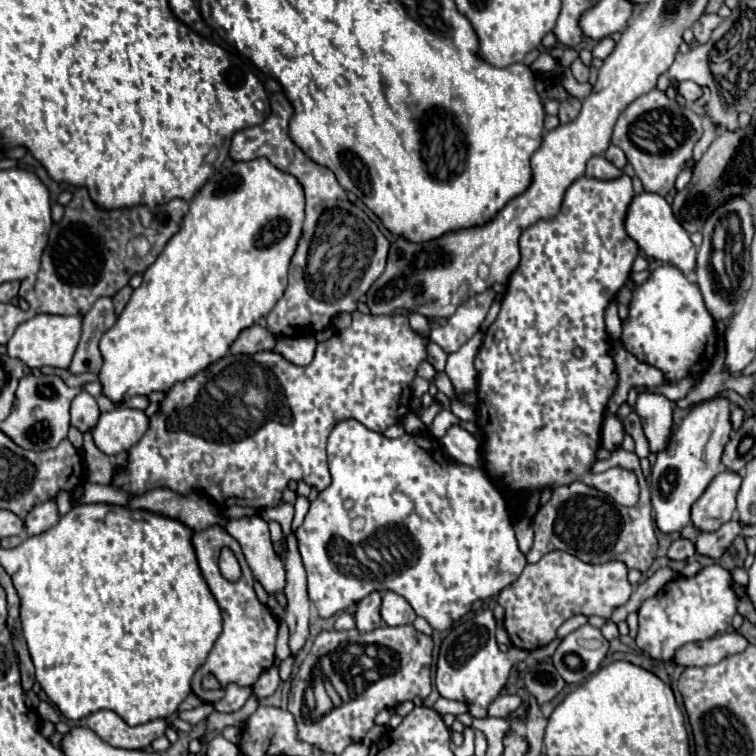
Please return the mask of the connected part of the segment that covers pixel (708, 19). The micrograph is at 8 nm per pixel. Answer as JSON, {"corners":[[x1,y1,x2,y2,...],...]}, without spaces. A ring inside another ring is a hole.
{"corners":[[702,14,700,16,700,20,692,26,692,32,694,32,694,38,702,44,702,42,706,42,708,38,710,38,710,32,720,24,720,16,716,16,716,14]]}

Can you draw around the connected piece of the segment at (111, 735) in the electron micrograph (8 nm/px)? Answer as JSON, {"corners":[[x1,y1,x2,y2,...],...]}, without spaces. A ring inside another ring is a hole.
{"corners":[[98,710,86,718,86,726,110,746,126,750,142,750,148,748,154,738,164,736,166,720,152,720,140,726,128,726,116,712]]}

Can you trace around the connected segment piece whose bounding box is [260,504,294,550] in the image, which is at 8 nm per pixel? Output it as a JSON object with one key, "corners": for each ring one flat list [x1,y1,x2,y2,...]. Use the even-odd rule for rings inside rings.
{"corners":[[280,504,280,506,276,506,276,508,266,508,266,510,262,510,260,514,266,518,266,522,276,520,276,522,282,526,282,530,284,530,284,540,282,540,282,542,284,542,284,550,288,550,286,538,288,538,288,532,290,532,292,516,294,516,294,506,292,506,292,504]]}

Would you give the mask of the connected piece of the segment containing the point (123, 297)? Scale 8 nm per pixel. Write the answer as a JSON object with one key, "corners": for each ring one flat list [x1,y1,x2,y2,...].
{"corners":[[126,286,126,288,122,288,122,292,118,292,118,294,112,298,112,302,114,302,114,310,116,310,116,314,118,314,118,316,120,316,120,312,124,310,124,306,128,304,130,294,132,294,132,288,130,288,130,286]]}

